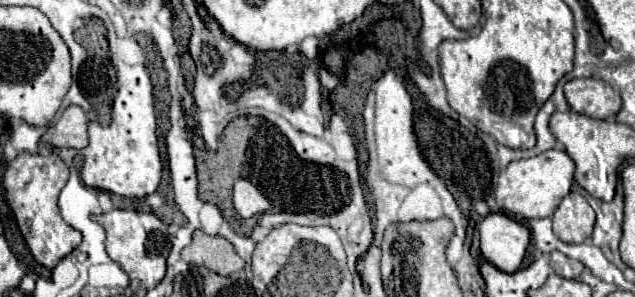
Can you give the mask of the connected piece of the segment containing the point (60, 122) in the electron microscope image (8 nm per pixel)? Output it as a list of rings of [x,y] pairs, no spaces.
[[[68,106],[62,116],[48,126],[42,142],[56,148],[84,148],[88,144],[88,118],[80,106]]]

